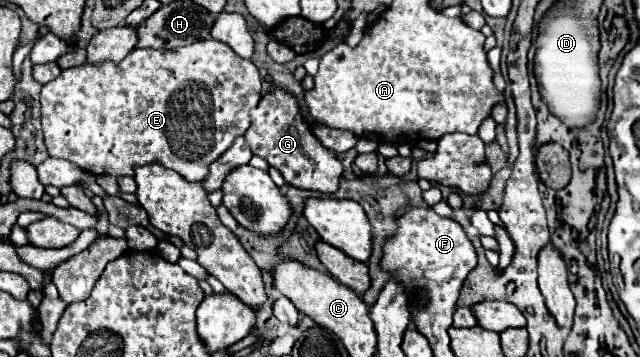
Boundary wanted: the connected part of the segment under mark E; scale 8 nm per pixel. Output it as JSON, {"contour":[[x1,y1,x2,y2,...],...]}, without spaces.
{"contour":[[205,39,169,51,137,47,119,63,101,61,65,69,41,89,41,123,49,155,67,159,87,173,133,177,135,167,159,163,191,183,201,183,209,175,209,163,223,155,239,135,245,135,249,113,259,99,261,75,257,67,249,59,235,57,235,51,225,43]]}

